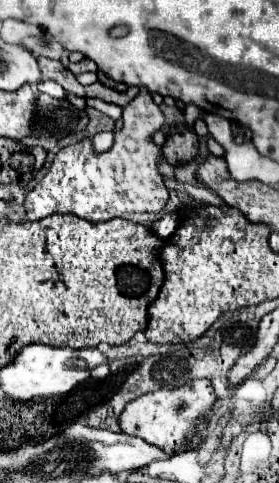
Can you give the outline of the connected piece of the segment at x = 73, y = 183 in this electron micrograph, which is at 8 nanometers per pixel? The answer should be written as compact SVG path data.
M141 90L123 108L123 130L115 132L115 144L107 152L95 152L91 138L83 138L57 152L47 176L27 194L29 220L51 214L73 214L87 222L105 222L123 212L161 212L165 208L165 178L159 170L161 148L151 136L165 122L163 112L147 90Z

